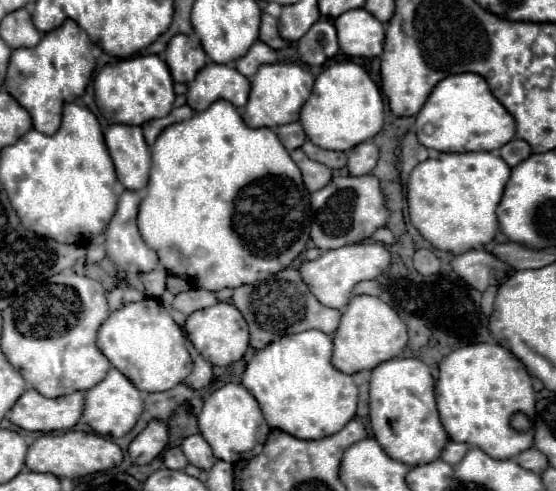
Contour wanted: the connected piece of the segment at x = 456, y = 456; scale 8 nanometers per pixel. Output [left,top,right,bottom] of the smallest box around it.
[442,442,468,464]

